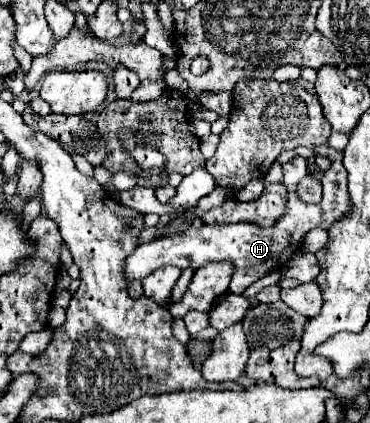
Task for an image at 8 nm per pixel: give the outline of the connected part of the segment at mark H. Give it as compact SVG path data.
M328 145L318 147L320 155L326 155L332 159L332 167L322 177L322 203L306 204L300 201L296 192L296 185L308 174L308 159L296 156L283 167L283 184L288 189L288 201L284 215L272 225L272 227L260 227L256 223L228 223L228 225L200 225L200 227L184 227L182 231L168 233L162 237L156 237L154 241L136 247L136 251L126 259L126 281L142 281L152 271L156 271L162 265L174 265L180 269L192 267L198 269L206 265L208 261L228 261L234 267L232 279L230 279L230 291L242 295L252 283L262 279L274 269L282 269L288 259L292 257L292 251L300 247L304 235L316 227L326 229L348 211L348 177L344 171L344 165L340 163L342 151L336 151Z

